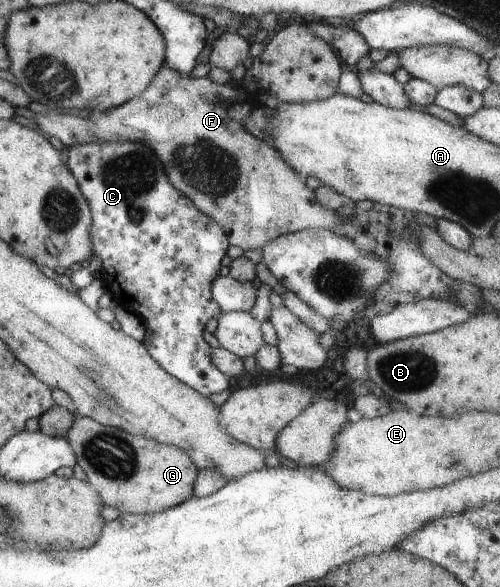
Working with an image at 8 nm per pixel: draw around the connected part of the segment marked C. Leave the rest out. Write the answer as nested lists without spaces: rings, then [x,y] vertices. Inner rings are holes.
[[[107,141],[94,142],[69,147],[68,155],[67,166],[71,174],[77,179],[80,193],[88,202],[91,211],[89,234],[92,242],[92,257],[96,255],[102,261],[99,275],[110,284],[110,292],[115,301],[120,303],[126,311],[136,314],[143,319],[146,331],[142,342],[149,351],[150,357],[164,371],[167,371],[170,375],[173,375],[176,379],[188,385],[189,388],[195,389],[202,395],[209,396],[220,393],[226,388],[229,389],[229,379],[212,363],[211,347],[204,340],[206,323],[210,319],[216,319],[222,315],[220,306],[212,297],[211,289],[212,282],[216,279],[220,267],[222,267],[220,261],[226,255],[226,250],[229,246],[229,241],[225,236],[224,230],[211,217],[205,216],[199,209],[196,209],[196,206],[168,181],[162,162],[146,144],[138,144],[137,142],[124,142],[123,144]]]

